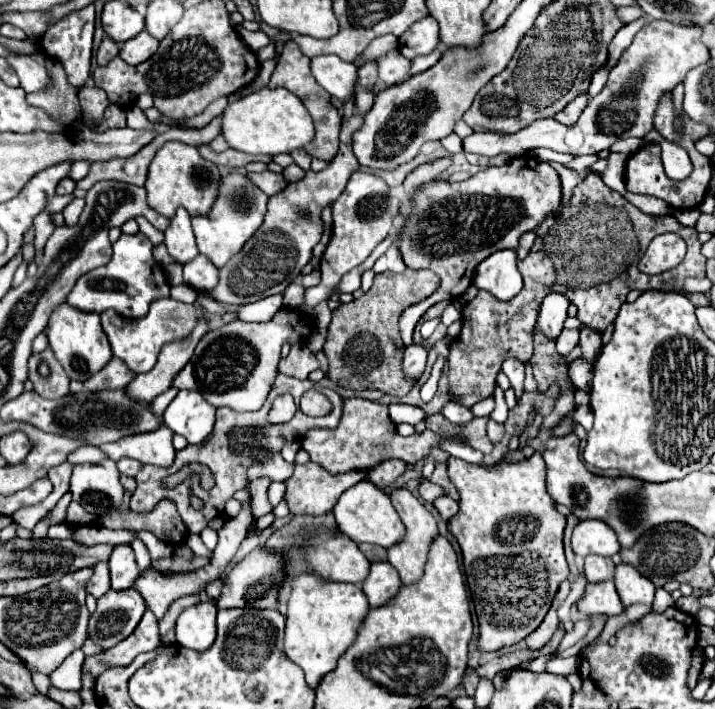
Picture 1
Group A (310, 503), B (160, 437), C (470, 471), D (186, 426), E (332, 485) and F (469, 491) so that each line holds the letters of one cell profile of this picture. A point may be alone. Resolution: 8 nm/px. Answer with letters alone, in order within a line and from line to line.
A E
B
C F
D

